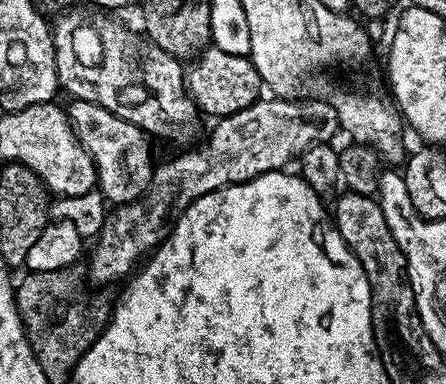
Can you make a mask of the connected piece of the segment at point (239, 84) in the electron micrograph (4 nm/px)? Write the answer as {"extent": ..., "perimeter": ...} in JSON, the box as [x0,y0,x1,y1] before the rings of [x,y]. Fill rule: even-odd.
{"extent":[185,45,263,119],"perimeter":[[[212,45],[186,68],[185,78],[187,93],[195,102],[196,108],[200,112],[205,111],[213,117],[212,119],[231,116],[233,113],[247,109],[263,93],[260,74],[257,73],[256,67],[252,65],[248,56],[229,55]]]}

